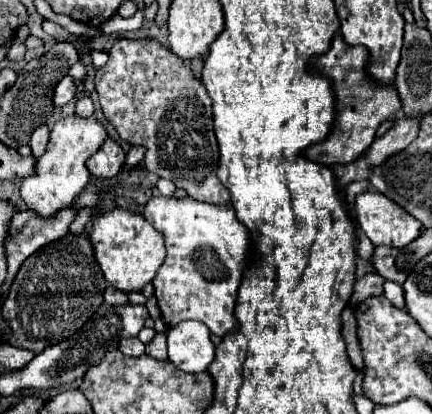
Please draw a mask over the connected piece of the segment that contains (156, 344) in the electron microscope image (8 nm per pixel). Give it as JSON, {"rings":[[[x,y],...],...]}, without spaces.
{"rings":[[[156,333],[156,337],[146,343],[146,353],[154,359],[160,359],[164,361],[166,359],[166,335],[164,333]]]}

